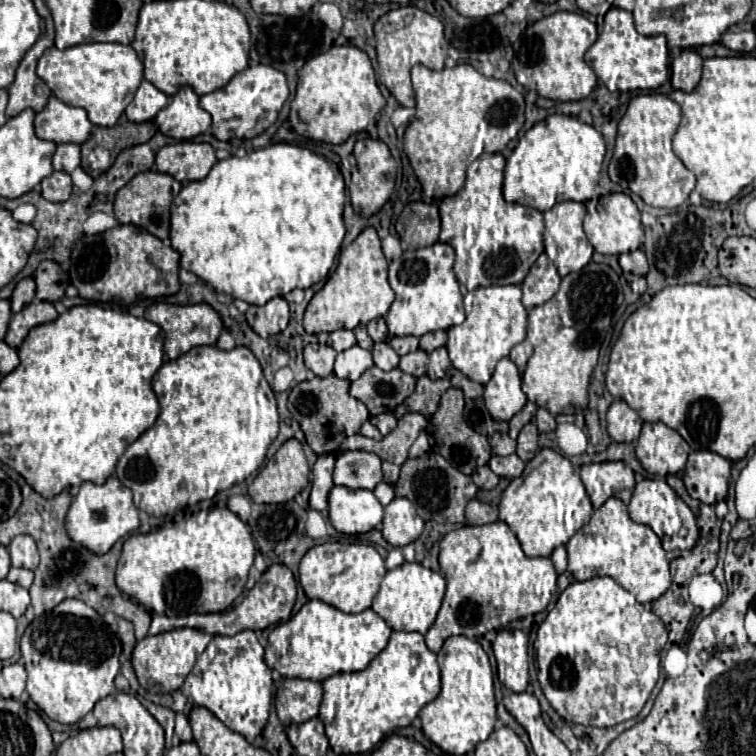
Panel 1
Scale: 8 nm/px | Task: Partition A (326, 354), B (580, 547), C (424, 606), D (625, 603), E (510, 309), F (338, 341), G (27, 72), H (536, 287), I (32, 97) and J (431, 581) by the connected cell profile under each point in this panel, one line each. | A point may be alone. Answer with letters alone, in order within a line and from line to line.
A
B
C J
D
E
F
G I
H

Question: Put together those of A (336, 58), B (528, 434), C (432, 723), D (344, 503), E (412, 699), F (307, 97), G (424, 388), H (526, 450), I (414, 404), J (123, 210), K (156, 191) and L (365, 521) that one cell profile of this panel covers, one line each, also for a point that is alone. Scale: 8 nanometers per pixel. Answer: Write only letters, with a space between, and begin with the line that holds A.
A F
B H
C
D L
E
G I
J K

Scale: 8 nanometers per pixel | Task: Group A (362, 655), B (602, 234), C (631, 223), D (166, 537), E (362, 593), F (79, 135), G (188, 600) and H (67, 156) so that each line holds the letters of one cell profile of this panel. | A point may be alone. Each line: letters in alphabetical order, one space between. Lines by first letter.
A
B C
D G
E
F
H

